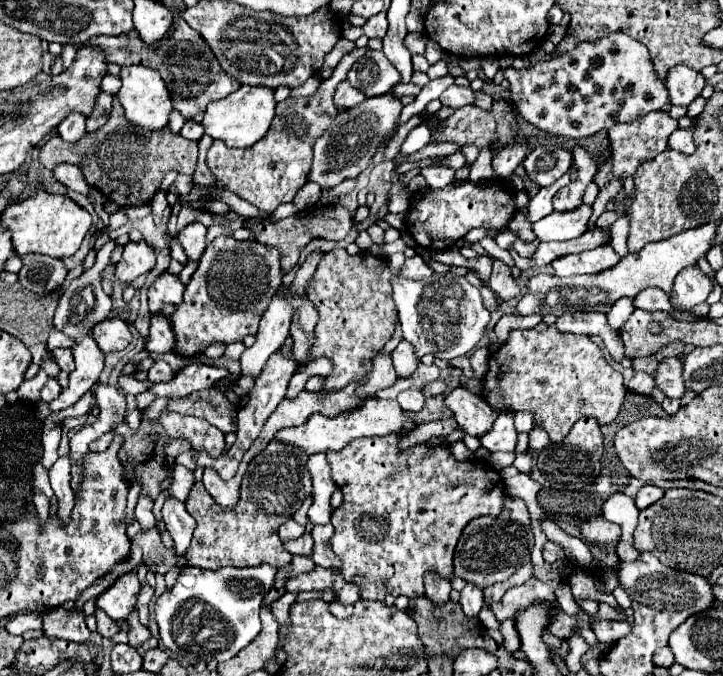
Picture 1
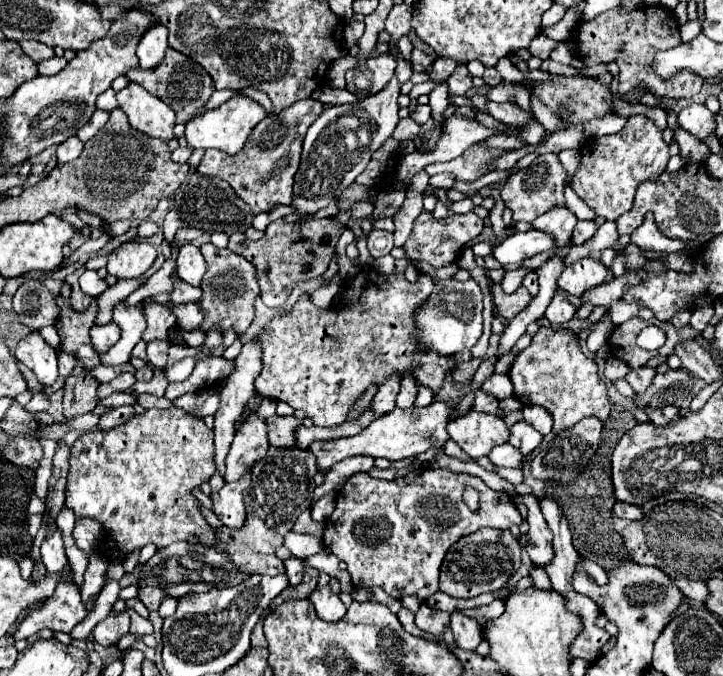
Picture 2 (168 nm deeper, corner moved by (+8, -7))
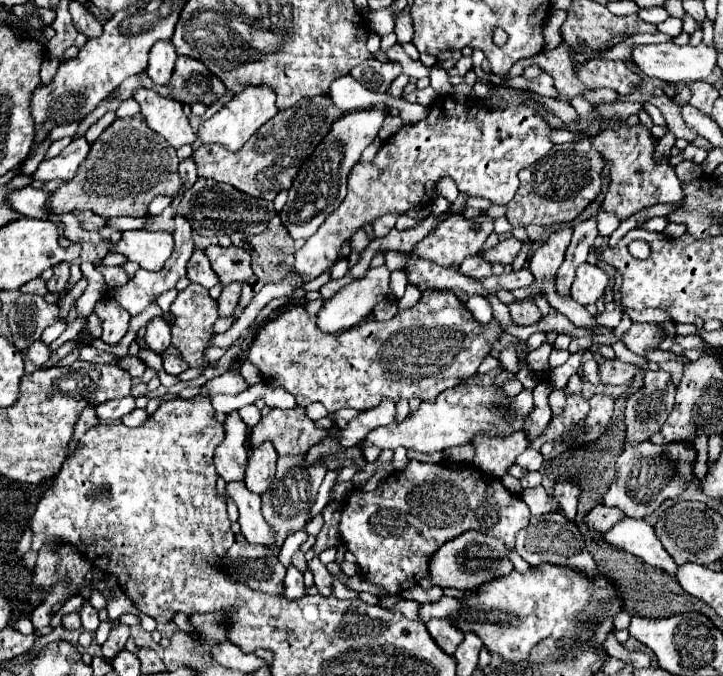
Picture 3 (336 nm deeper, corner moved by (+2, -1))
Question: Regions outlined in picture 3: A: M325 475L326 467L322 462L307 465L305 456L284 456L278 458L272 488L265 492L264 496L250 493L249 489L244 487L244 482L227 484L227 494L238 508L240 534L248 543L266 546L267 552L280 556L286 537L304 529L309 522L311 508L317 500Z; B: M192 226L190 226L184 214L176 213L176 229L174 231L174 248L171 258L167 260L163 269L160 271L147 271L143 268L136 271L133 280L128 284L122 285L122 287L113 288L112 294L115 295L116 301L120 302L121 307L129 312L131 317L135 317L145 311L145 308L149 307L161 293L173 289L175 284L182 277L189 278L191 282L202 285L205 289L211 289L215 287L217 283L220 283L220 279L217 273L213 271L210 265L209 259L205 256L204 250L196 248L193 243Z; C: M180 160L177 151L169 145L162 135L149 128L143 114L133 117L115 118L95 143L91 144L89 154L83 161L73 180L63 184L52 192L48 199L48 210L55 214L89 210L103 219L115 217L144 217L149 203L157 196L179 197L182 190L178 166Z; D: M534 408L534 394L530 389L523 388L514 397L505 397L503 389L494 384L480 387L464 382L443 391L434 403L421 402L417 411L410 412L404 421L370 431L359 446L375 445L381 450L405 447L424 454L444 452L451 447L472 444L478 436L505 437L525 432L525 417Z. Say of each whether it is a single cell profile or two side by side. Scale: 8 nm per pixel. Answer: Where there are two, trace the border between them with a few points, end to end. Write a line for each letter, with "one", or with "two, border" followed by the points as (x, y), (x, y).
A: two, border (261, 496), (262, 516), (275, 532), (275, 543), (266, 546)
B: two, border (195, 247), (188, 258), (186, 275)
C: one
D: one

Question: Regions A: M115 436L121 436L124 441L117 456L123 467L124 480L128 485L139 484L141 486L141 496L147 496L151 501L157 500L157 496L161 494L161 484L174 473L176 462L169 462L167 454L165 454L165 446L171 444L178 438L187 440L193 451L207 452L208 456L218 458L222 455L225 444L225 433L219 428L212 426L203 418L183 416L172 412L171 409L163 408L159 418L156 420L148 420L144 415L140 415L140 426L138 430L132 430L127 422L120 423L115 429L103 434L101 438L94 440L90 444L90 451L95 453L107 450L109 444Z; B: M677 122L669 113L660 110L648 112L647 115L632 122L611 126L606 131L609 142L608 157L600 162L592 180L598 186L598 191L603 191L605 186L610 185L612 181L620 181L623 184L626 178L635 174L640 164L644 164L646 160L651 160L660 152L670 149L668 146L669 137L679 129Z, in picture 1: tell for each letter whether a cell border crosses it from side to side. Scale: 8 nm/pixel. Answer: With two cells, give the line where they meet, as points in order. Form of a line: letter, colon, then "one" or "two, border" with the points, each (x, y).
A: one
B: one

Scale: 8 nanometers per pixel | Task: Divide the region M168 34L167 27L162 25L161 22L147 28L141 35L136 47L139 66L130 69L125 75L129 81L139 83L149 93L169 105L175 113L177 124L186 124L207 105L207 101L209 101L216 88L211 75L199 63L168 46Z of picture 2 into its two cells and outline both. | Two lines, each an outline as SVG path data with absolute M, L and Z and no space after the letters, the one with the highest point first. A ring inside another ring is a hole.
M158 22L147 28L141 35L136 47L141 68L152 69L152 67L159 66L159 63L163 61L166 49L168 49L168 34L167 27Z
M170 46L166 49L163 61L159 63L159 66L152 67L152 69L143 69L141 66L137 66L130 69L125 75L129 81L139 83L149 93L169 105L175 113L177 124L186 124L187 121L191 121L195 114L207 105L207 101L216 90L213 78L199 63Z

